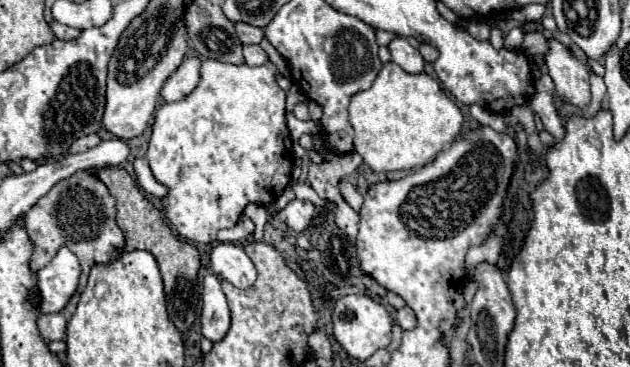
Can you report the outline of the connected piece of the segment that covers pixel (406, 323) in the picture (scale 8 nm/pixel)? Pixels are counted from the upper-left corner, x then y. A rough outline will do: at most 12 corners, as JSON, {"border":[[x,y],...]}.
{"border":[[410,307],[396,311],[396,323],[402,329],[416,327],[416,315]]}

